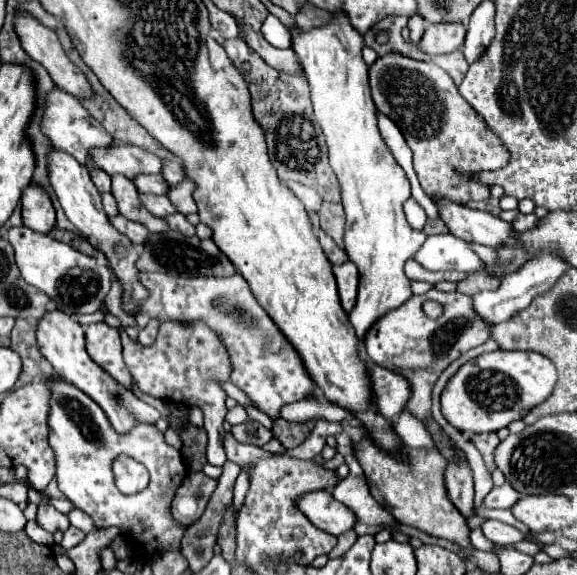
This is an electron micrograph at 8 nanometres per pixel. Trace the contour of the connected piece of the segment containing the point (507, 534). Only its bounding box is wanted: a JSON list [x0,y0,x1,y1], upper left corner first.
[482,521,524,545]

